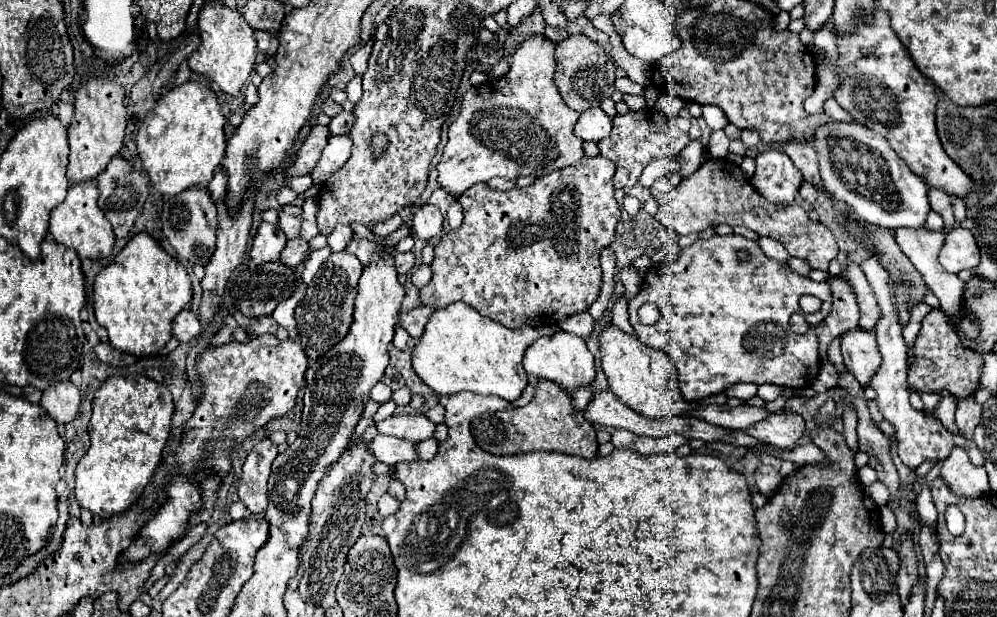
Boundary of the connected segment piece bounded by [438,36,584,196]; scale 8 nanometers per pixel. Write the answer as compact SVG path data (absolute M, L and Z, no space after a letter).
M532 36L526 38L510 58L510 72L492 82L494 94L488 94L488 82L478 88L470 88L464 94L462 112L448 130L448 144L444 146L442 160L438 162L438 184L442 190L446 190L446 194L460 196L472 184L486 182L494 176L506 180L516 180L518 176L546 176L584 158L584 142L572 132L580 112L568 108L558 94L552 82L554 68L554 42L550 42L546 36Z

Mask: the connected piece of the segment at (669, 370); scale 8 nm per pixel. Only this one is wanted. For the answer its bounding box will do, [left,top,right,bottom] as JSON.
[600,324,700,420]

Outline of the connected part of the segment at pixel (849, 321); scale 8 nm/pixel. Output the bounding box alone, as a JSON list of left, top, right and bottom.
[816,278,858,362]

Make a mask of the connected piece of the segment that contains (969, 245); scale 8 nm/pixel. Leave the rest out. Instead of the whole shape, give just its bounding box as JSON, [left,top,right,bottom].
[940,228,980,272]

